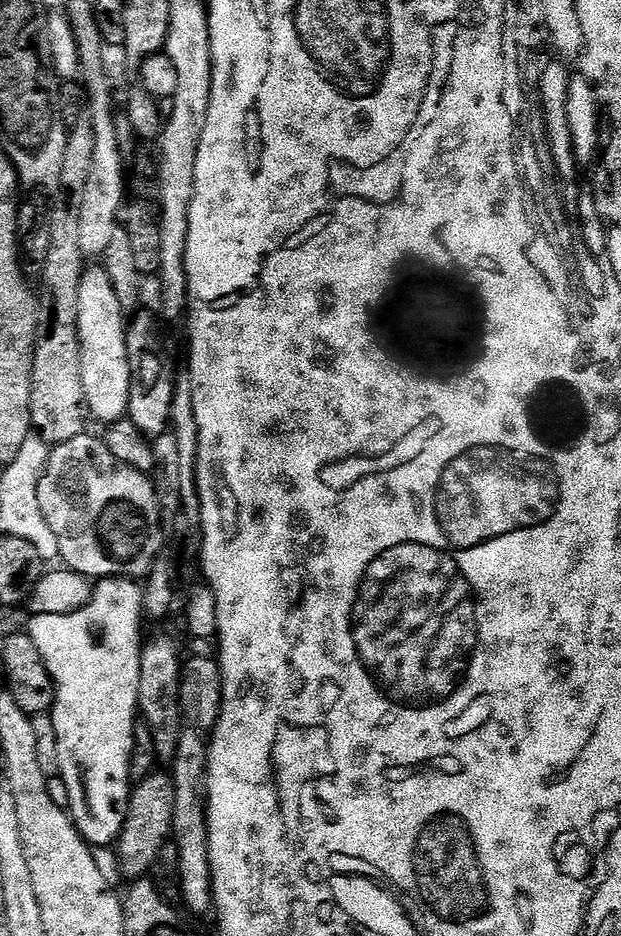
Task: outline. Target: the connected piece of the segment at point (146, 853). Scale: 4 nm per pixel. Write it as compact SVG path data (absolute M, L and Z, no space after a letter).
M153 771L152 775L135 785L132 799L128 806L128 817L124 831L118 841L120 870L129 881L135 882L147 877L153 871L162 846L172 840L174 822L174 782L167 771Z

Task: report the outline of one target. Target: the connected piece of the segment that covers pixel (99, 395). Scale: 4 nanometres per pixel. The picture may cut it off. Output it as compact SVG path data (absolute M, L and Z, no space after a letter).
M85 267L82 280L78 286L78 338L80 339L80 353L82 354L82 387L86 389L86 406L89 417L93 421L101 420L104 426L114 424L117 420L125 419L130 406L130 358L128 357L128 334L126 331L126 317L122 306L118 306L118 298L114 295L114 286L110 286L110 278L104 273L103 267Z

